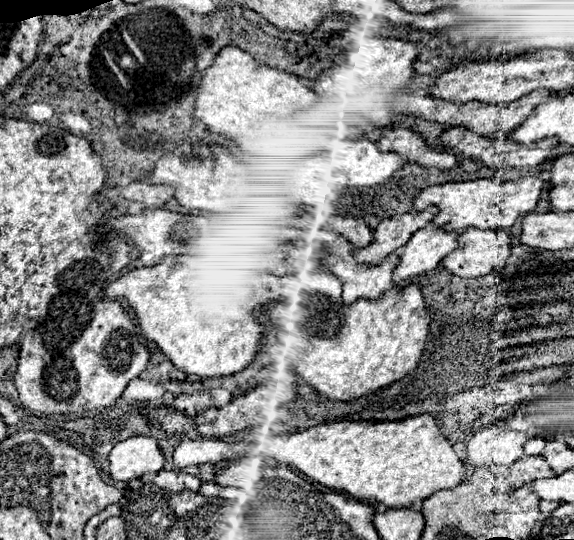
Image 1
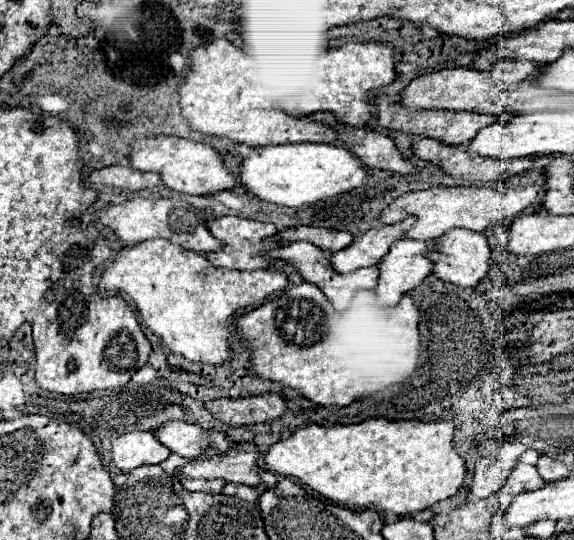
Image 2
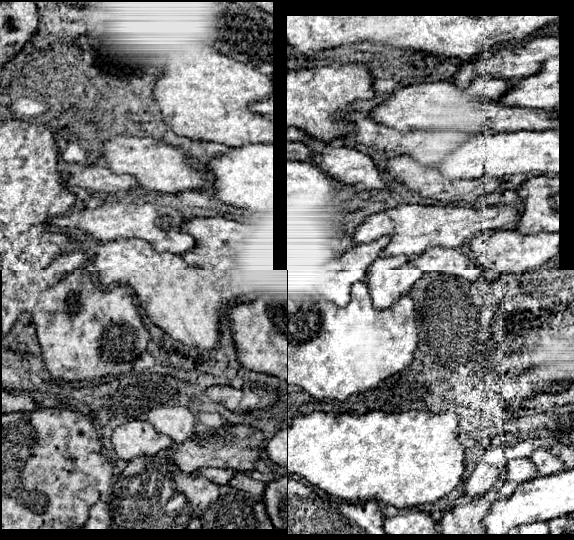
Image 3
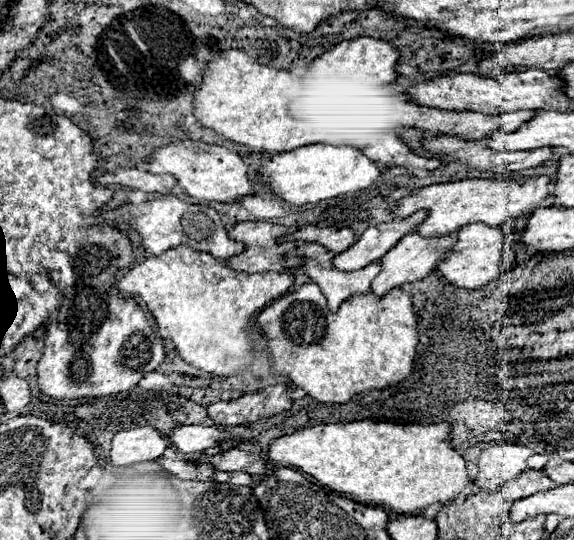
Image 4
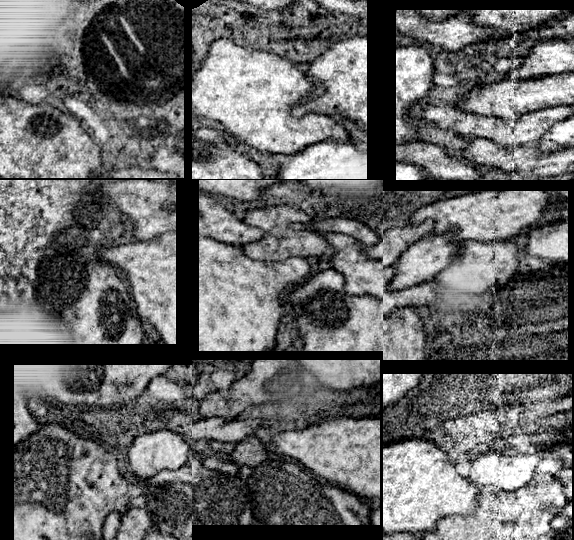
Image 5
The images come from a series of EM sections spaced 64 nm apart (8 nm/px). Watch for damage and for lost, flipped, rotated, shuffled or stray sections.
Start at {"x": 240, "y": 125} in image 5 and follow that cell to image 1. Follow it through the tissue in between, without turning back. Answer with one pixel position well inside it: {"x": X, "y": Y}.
{"x": 252, "y": 103}

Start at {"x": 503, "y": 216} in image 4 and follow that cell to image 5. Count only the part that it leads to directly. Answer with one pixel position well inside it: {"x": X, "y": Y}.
{"x": 489, "y": 216}

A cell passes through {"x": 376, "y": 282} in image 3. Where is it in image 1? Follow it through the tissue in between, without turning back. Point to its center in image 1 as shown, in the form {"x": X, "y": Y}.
{"x": 425, "y": 252}

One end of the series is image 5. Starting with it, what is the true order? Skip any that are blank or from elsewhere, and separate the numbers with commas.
5, 1, 4, 2, 3

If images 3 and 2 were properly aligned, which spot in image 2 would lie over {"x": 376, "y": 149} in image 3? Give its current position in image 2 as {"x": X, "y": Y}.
{"x": 392, "y": 133}

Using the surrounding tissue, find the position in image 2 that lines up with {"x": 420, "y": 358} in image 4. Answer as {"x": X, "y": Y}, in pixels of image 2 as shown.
{"x": 425, "y": 356}

